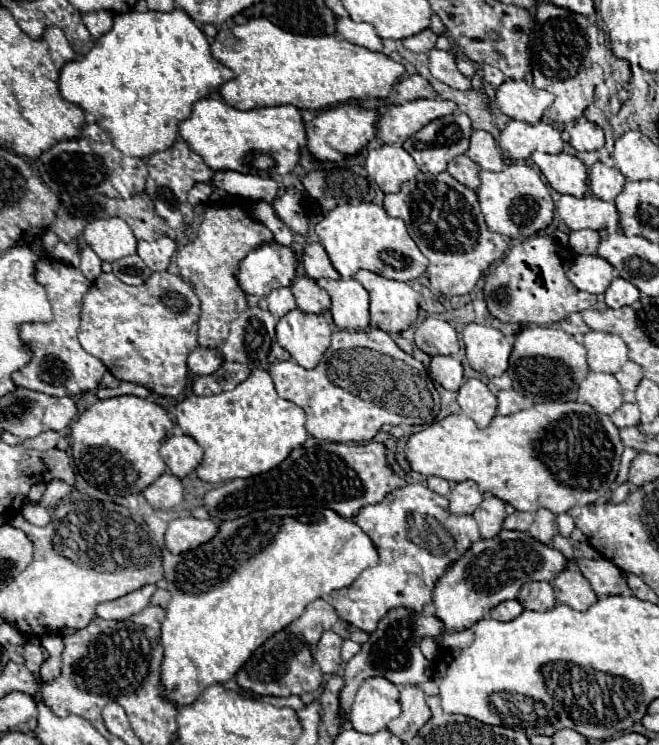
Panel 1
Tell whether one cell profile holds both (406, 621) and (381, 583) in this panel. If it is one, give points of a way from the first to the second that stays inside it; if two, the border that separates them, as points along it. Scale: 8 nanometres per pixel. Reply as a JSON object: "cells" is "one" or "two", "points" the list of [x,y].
{"cells":"two","points":[[370,634],[377,630],[380,620],[382,620],[382,618],[385,618],[385,615],[390,610],[402,607],[407,608],[411,611],[421,612]]}

